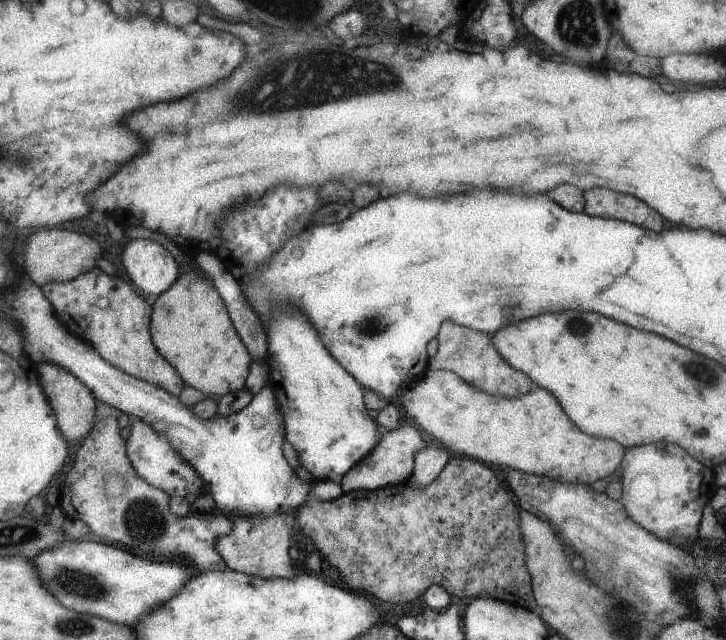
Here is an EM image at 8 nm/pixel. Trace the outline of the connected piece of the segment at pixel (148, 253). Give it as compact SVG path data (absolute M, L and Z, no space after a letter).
M129 239L122 251L121 263L133 285L146 295L165 293L173 285L173 282L176 282L182 269L182 264L175 262L173 256L161 244L149 239Z

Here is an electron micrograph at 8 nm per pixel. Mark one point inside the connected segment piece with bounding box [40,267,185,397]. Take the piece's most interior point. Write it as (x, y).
(108, 314)

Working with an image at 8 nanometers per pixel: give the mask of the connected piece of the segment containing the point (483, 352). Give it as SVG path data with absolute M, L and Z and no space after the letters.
M445 320L445 326L440 326L436 340L438 350L436 356L428 360L428 371L444 369L456 373L464 382L497 397L519 397L531 391L531 380L528 376L508 366L493 347L491 336L486 333Z

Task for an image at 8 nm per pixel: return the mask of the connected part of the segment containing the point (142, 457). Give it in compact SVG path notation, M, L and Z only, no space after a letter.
M135 419L132 426L126 429L128 439L126 442L126 454L132 462L132 466L141 479L144 479L149 486L156 490L163 491L164 494L183 497L187 494L207 494L203 480L199 478L193 468L184 459L181 459L171 447L168 446L167 439L155 428L149 427L147 423Z

